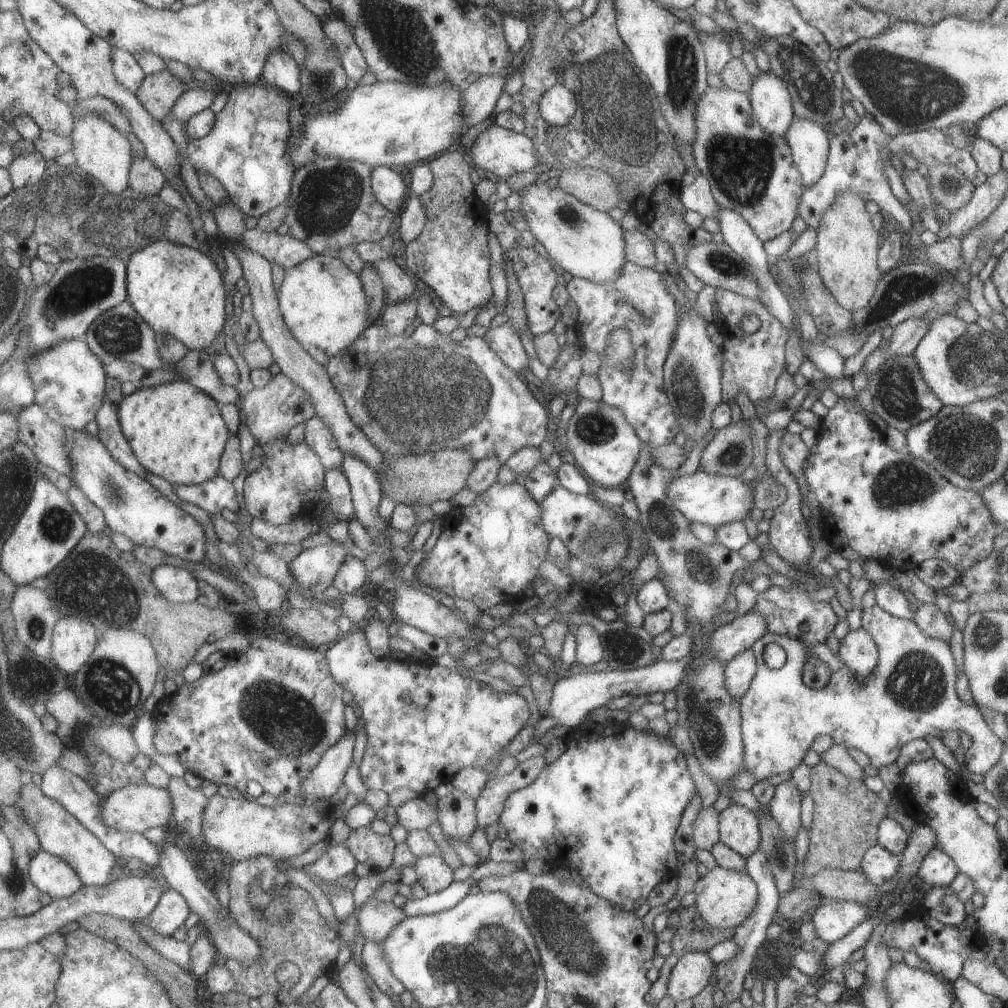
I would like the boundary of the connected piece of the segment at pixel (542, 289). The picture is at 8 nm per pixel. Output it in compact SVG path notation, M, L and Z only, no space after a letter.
M532 247L510 249L507 251L507 258L513 262L515 274L519 276L521 287L525 294L526 310L532 334L537 337L551 332L553 326L562 317L562 307L559 308L555 298L553 298L553 290L555 290L555 286L560 281L557 272L553 270L551 262Z

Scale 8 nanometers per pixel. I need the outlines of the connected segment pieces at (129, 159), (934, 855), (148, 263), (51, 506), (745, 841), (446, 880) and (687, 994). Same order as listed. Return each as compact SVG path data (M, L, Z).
M85 114L83 118L74 120L72 134L75 140L73 154L77 162L76 170L80 174L99 180L107 192L122 195L130 187L130 172L134 162L129 138L97 114Z
M933 848L925 854L916 874L925 884L933 887L949 886L959 873L945 852Z
M165 237L155 240L152 244L149 244L143 250L139 250L131 255L128 261L128 300L131 305L143 316L143 319L153 328L156 335L170 335L179 338L181 342L185 342L185 345L190 350L201 351L211 350L217 342L217 336L223 333L223 328L225 328L225 322L227 322L227 317L229 312L225 310L225 304L227 304L227 288L225 288L225 280L223 280L224 274L219 270L217 263L213 262L213 258L209 258L205 254L205 249L193 249L189 246L181 246L178 243L172 242L170 239Z
M40 476L29 508L17 524L15 534L3 548L1 568L17 585L29 585L36 578L46 578L70 557L71 552L79 546L88 532L87 522L76 510L76 506L73 506L67 494L61 492L49 478Z
M730 803L718 814L718 836L724 846L746 860L759 847L756 814L745 806Z
M441 854L418 858L416 864L419 884L430 895L446 890L455 882L455 870L445 862Z
M705 952L683 954L669 974L666 996L669 996L673 1003L693 999L707 986L715 970L716 965Z

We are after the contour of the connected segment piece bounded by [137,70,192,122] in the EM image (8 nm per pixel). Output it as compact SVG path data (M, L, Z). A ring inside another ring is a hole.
M165 70L148 76L137 94L153 118L163 122L183 94L186 94L190 85L192 84L177 78L173 72Z

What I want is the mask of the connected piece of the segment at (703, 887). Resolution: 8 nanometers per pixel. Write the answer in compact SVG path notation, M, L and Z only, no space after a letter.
M718 865L708 869L703 876L699 876L691 894L695 894L694 908L701 919L707 922L708 926L726 930L739 926L751 914L757 900L755 884L745 871L733 872Z

